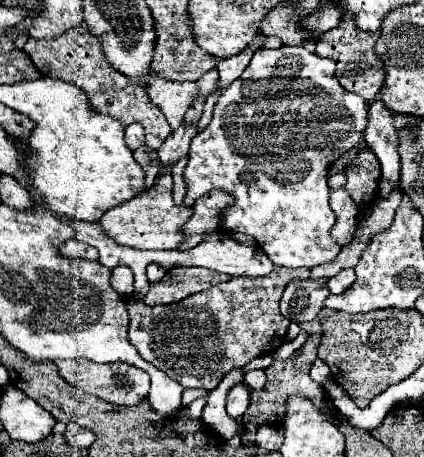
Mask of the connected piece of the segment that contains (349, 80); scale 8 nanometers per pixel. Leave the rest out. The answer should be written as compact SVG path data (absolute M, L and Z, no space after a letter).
M346 18L340 26L336 26L334 30L326 32L318 42L316 42L316 54L322 54L326 58L332 58L336 62L336 78L338 82L348 90L358 94L360 98L372 102L384 82L382 78L382 62L380 58L374 54L374 44L378 40L380 32L360 32L356 30L354 22L350 18Z

